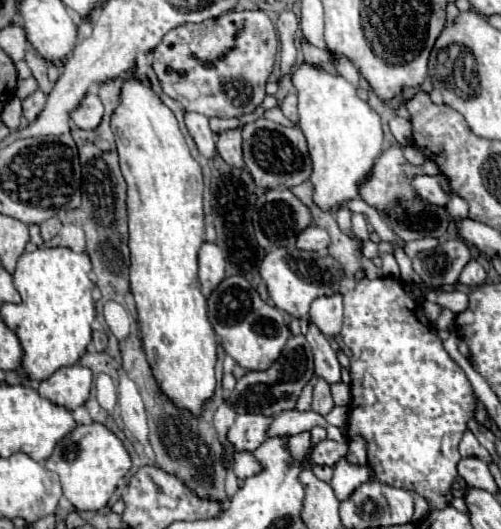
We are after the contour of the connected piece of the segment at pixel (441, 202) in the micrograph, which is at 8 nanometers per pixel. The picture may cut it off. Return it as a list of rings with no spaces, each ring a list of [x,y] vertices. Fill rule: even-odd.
[[[416,175],[412,179],[412,187],[418,199],[422,199],[424,203],[430,203],[436,207],[448,207],[450,197],[440,183],[440,175]]]

